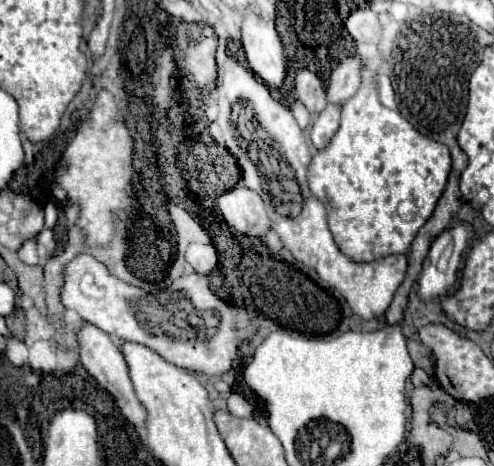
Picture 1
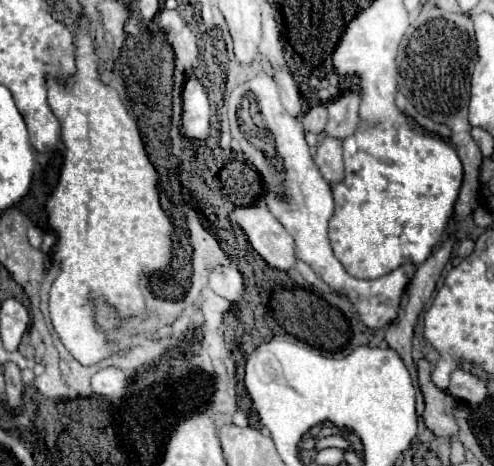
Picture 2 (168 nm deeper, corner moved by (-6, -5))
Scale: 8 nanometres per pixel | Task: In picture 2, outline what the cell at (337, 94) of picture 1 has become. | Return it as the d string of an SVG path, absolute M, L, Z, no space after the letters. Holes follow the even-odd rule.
M349 90L343 96L331 100L327 104L329 122L323 134L339 136L339 140L351 136L351 132L355 132L355 128L359 126L357 108L359 108L359 94L355 90Z

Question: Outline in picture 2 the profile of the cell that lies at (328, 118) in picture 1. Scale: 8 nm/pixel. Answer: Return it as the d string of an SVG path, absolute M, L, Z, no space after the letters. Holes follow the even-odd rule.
M323 136L315 150L317 168L323 172L327 182L335 182L343 178L343 148L341 140L333 136Z

